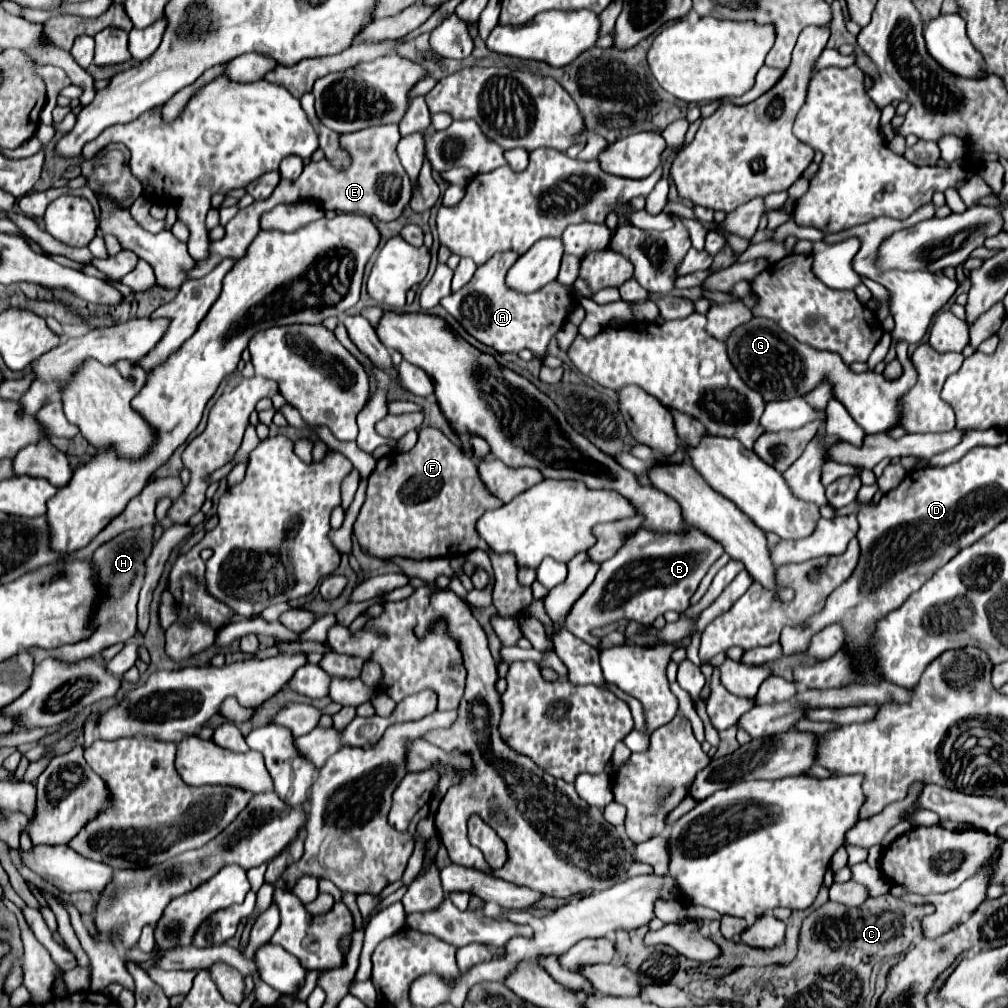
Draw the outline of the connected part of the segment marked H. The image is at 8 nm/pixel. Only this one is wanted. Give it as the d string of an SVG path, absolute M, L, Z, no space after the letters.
M148 525L144 529L130 529L128 533L120 533L118 537L114 537L112 541L100 545L94 555L92 555L92 565L94 565L94 577L92 581L96 583L100 597L98 603L94 605L94 613L92 613L92 635L72 643L72 645L62 645L56 649L28 649L28 653L32 653L34 663L38 665L40 661L44 661L44 657L52 657L56 661L62 663L76 663L80 659L88 659L94 657L96 653L100 653L102 649L116 645L116 643L124 643L128 641L134 633L136 633L136 603L138 603L138 593L142 589L144 583L144 571L146 571L146 561L152 553L156 545L154 539L154 527Z

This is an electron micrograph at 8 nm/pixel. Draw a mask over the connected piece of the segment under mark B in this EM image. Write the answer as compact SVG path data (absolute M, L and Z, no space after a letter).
M690 527L684 537L638 531L612 559L600 565L594 583L574 603L570 615L566 617L566 629L576 637L586 639L592 629L604 627L622 617L652 625L656 617L670 609L684 613L698 583L722 553L724 549L720 543L712 541L694 527Z

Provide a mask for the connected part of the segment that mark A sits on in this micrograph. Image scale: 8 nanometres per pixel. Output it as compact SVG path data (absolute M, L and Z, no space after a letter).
M506 251L496 253L488 263L478 267L476 275L460 291L444 297L440 305L480 343L494 347L498 353L518 353L530 349L538 359L544 359L548 353L550 339L564 327L570 313L576 307L576 297L572 289L562 285L558 279L544 285L544 289L532 293L516 293L504 285L504 275L516 263L520 255Z

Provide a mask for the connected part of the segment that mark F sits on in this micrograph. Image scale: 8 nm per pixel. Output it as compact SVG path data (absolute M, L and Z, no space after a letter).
M422 427L418 443L408 453L390 453L378 459L376 469L368 477L366 501L354 523L354 533L362 547L380 559L418 557L418 555L464 555L474 545L484 545L474 529L484 511L496 509L502 503L486 493L478 479L478 469L472 457L464 455L442 431Z

